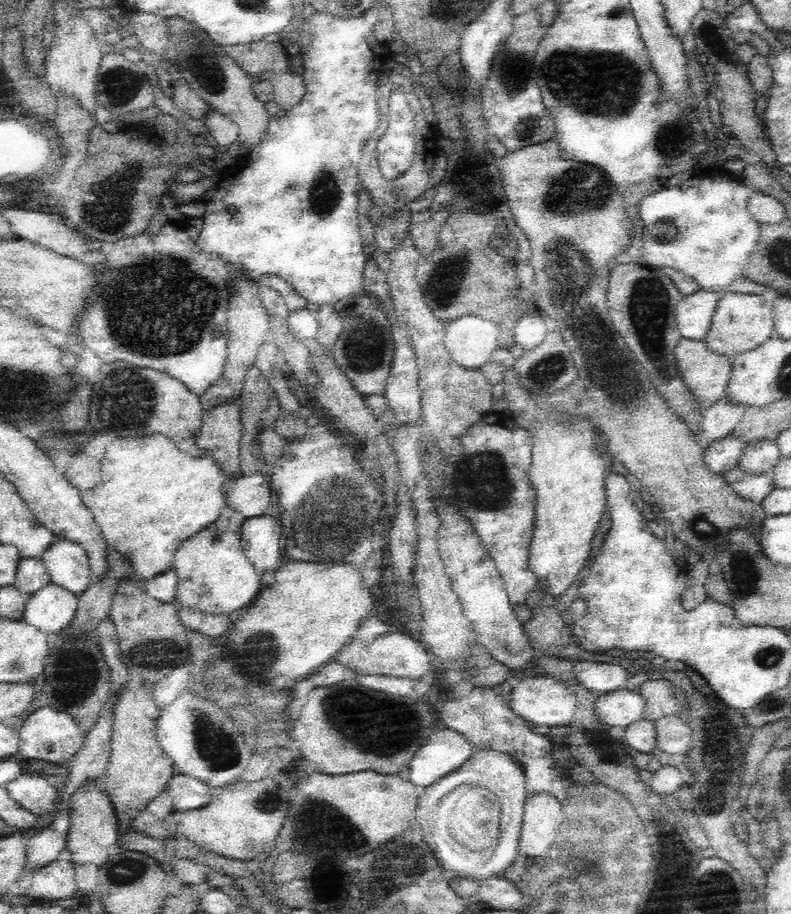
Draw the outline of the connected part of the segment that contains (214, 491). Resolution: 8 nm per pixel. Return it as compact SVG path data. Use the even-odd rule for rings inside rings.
M164 435L118 438L108 446L103 458L100 484L82 491L81 498L92 511L109 548L124 555L142 578L149 579L172 568L174 552L178 550L180 542L213 524L219 516L218 512L226 505L226 499L221 492L224 474L220 466L210 456L192 458L182 454L174 441Z

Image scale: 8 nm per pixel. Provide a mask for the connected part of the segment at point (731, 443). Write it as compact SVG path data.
M732 435L711 442L704 453L706 467L719 475L736 468L745 444L744 441L738 437L732 437Z

